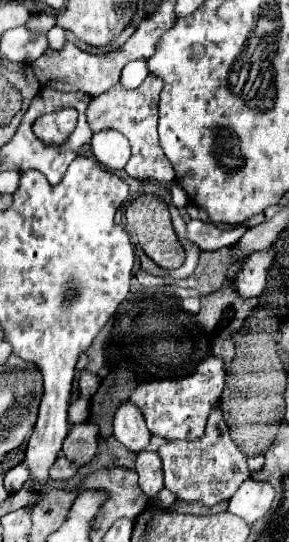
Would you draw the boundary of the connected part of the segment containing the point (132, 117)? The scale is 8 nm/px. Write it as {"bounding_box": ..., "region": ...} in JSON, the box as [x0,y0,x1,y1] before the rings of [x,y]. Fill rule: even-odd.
{"bounding_box":[87,76,175,182],"region":[[[147,76],[139,88],[127,90],[121,84],[117,84],[115,88],[107,90],[105,94],[93,98],[91,104],[87,106],[87,122],[93,132],[117,130],[129,138],[133,156],[131,156],[125,172],[137,180],[157,180],[157,182],[175,180],[173,166],[167,160],[163,148],[159,146],[159,136],[157,136],[157,106],[159,106],[161,90],[163,90],[163,84],[159,84],[159,80],[155,80],[155,76]]]}

